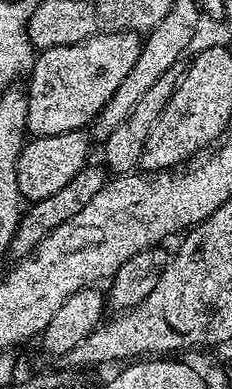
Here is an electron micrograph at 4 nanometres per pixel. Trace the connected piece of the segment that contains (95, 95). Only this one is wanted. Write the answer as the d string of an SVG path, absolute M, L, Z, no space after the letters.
M107 32L80 44L43 49L26 80L28 132L32 136L53 136L87 129L102 106L110 102L114 90L122 86L122 78L134 70L141 43L134 32Z

